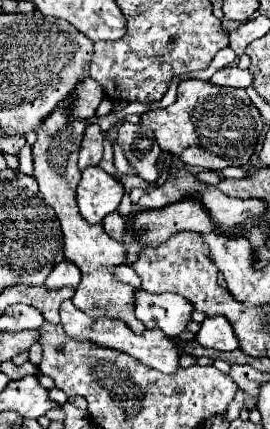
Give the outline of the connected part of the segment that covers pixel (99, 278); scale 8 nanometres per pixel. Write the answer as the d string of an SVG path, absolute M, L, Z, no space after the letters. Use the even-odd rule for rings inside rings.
M60 104L36 130L38 140L32 146L32 156L34 156L34 178L38 180L40 192L46 200L46 204L50 204L56 210L56 216L62 224L62 234L64 234L64 256L74 262L80 272L82 272L82 280L76 288L76 294L72 298L74 306L78 310L82 310L88 316L116 316L122 322L126 322L126 326L140 334L144 332L144 324L134 316L134 294L136 288L130 284L124 284L120 280L116 280L114 276L114 268L126 262L126 248L122 242L116 242L114 238L110 238L102 226L94 226L84 222L82 214L78 212L78 204L76 204L76 186L80 182L80 170L78 170L78 150L80 150L80 142L86 130L86 122L84 120L76 120L72 122L66 114L68 110L64 108L64 104Z

